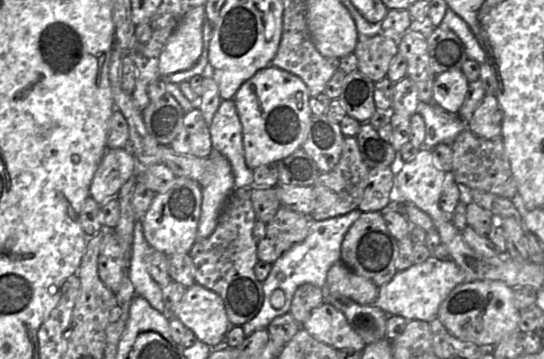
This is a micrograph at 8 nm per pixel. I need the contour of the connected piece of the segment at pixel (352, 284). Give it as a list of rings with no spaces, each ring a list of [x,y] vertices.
[[[341,261],[329,269],[324,287],[331,295],[348,297],[361,305],[373,305],[379,292],[373,282],[357,275]]]

